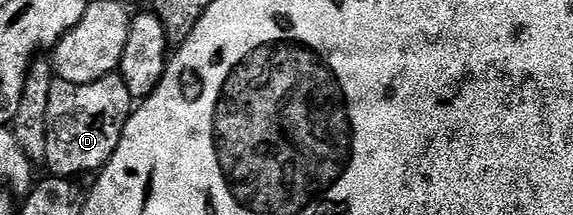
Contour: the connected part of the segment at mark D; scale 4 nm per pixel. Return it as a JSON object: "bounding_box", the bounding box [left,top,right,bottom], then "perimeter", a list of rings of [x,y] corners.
{"bounding_box":[43,73,134,178],"perimeter":[[[119,73],[107,74],[102,80],[94,80],[94,84],[70,84],[59,80],[53,81],[50,88],[50,108],[46,108],[48,131],[46,132],[46,156],[43,165],[48,166],[47,173],[57,178],[76,178],[91,175],[103,170],[104,165],[114,156],[118,148],[118,140],[122,140],[122,132],[128,123],[128,117],[134,109],[134,99],[130,96],[130,88],[122,81]]]}

